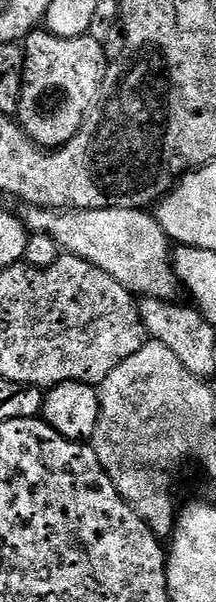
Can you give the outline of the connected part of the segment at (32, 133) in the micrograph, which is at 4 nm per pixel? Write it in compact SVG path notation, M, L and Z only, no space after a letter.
M35 30L24 41L24 63L20 69L22 92L16 101L16 120L26 136L43 150L61 148L87 123L86 111L97 98L102 79L106 76L106 52L101 42L92 37L87 34L76 38L60 38L45 30Z

